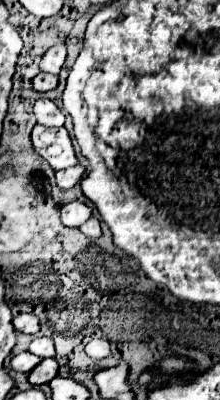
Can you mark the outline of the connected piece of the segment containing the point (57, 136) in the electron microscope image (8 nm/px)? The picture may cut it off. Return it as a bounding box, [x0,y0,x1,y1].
[33,124,77,170]

